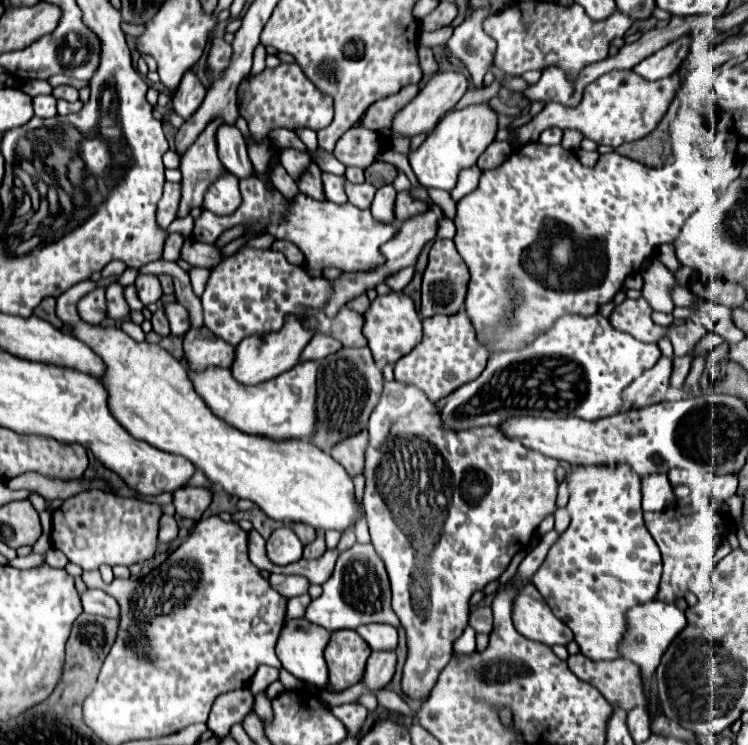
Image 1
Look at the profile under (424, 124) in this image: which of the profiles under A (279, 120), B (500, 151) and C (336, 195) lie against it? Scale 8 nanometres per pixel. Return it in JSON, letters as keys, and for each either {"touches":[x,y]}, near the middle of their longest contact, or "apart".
{"A":"apart","B":"apart","C":"apart"}

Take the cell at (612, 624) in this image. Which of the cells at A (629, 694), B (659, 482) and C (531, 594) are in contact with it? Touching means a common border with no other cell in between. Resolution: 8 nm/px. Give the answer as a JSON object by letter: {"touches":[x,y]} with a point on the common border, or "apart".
{"A":{"touches":[598,660]},"B":{"touches":[641,494]},"C":{"touches":[551,610]}}

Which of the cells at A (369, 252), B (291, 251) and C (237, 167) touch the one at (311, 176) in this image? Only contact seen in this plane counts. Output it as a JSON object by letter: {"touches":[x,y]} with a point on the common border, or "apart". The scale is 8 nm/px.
{"A":{"touches":[311,197]},"B":"apart","C":"apart"}

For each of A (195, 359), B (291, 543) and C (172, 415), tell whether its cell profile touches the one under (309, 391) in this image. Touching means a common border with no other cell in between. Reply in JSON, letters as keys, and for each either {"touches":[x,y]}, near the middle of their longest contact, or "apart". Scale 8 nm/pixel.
{"A":{"touches":[205,368]},"B":"apart","C":{"touches":[227,421]}}

